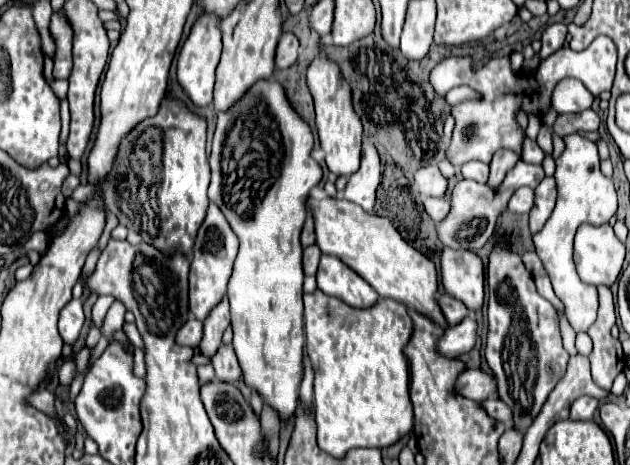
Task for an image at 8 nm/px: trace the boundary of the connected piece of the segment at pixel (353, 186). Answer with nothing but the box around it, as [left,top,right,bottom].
[344,139,382,213]

